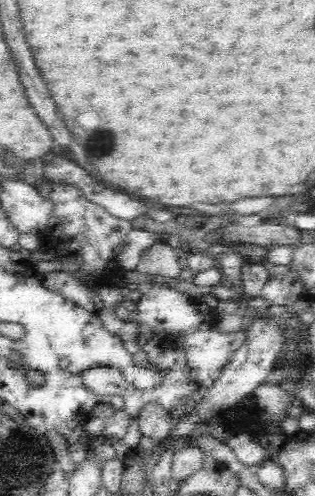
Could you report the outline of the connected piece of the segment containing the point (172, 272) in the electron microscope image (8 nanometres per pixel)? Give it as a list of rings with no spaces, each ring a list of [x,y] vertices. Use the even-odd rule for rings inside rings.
[[[158,241],[142,254],[135,271],[151,277],[161,277],[164,280],[178,280],[182,270],[179,266],[178,253],[166,242]]]

